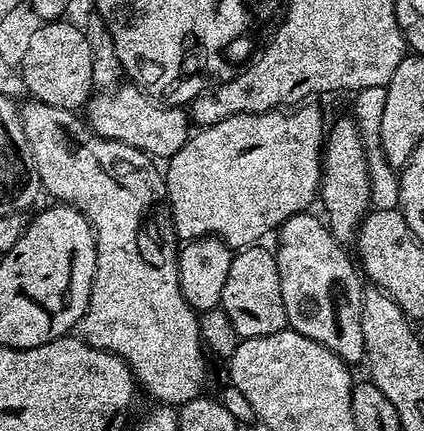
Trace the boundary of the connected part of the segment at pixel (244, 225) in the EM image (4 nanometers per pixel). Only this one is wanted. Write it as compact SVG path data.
M298 105L293 109L279 109L265 111L264 113L244 113L243 115L230 115L224 121L216 121L216 125L195 130L186 144L174 155L171 155L164 167L166 177L166 200L170 202L170 212L174 218L174 232L179 240L204 239L217 237L231 249L255 246L266 234L273 232L288 217L301 215L307 209L315 206L320 195L322 185L322 149L328 134L327 120L322 120L322 111L318 107Z

